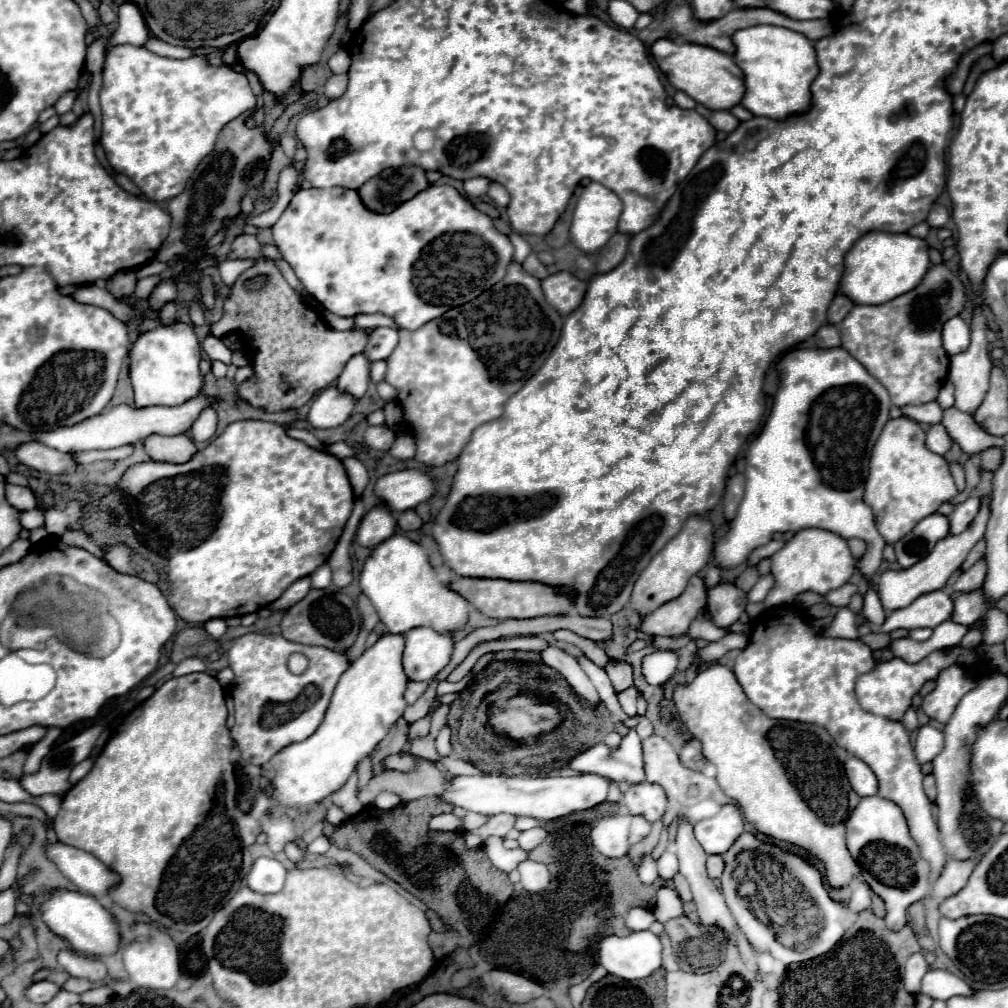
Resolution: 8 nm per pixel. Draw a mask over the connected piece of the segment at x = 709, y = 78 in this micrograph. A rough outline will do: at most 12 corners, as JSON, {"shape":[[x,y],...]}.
{"shape":[[656,39],[650,53],[668,81],[708,109],[744,95],[732,55]]}

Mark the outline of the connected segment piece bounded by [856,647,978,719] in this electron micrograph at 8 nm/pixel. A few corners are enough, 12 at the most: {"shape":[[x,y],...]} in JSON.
{"shape":[[936,651],[916,665],[898,657],[856,681],[864,711],[902,719],[926,679],[976,651]]}

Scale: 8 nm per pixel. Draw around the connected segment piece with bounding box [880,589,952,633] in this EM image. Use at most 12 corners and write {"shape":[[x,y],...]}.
{"shape":[[948,591],[890,611],[880,631],[938,627],[952,615]]}

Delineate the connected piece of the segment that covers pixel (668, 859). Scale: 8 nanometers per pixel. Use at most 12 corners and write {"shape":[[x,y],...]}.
{"shape":[[666,851],[658,859],[658,875],[672,879],[678,873],[678,859]]}

